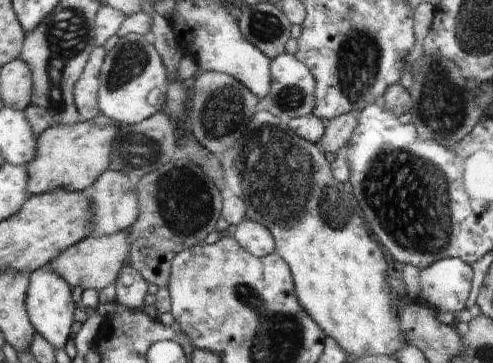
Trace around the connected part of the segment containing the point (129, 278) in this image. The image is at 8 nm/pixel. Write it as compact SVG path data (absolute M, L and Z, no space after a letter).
M124 264L122 272L115 280L116 302L132 310L144 307L144 296L148 293L148 284L142 275L130 264Z

